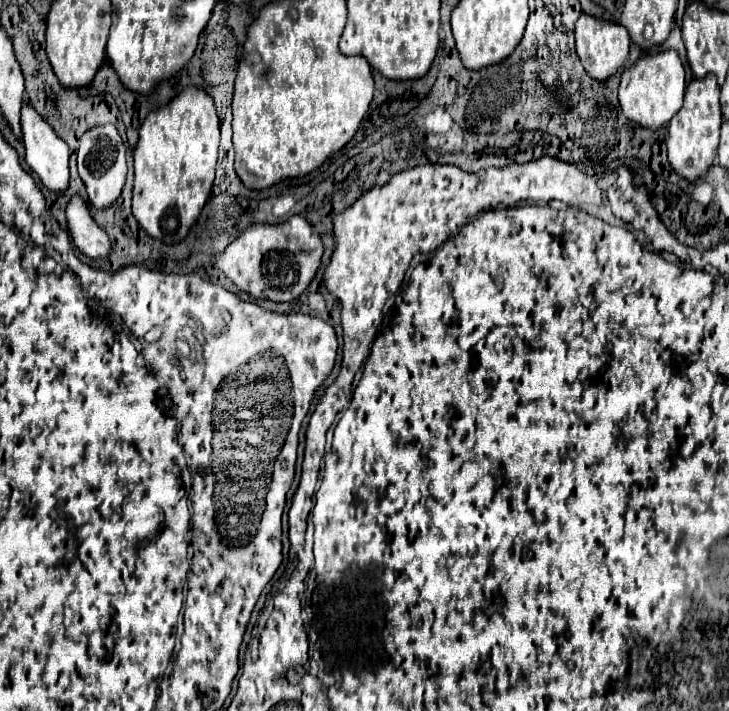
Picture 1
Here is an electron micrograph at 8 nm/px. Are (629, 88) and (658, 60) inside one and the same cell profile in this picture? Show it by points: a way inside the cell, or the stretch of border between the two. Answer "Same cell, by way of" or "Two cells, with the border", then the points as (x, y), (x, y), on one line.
Same cell, by way of (636, 88)

